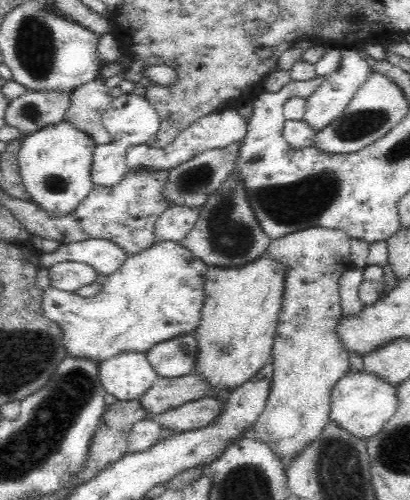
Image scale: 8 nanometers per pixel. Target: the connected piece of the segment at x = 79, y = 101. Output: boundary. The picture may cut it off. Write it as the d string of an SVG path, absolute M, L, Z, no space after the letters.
M98 72L93 81L79 85L72 91L70 106L64 117L65 121L72 123L93 139L97 146L111 141L101 117L114 98L109 95L105 78L99 75Z

